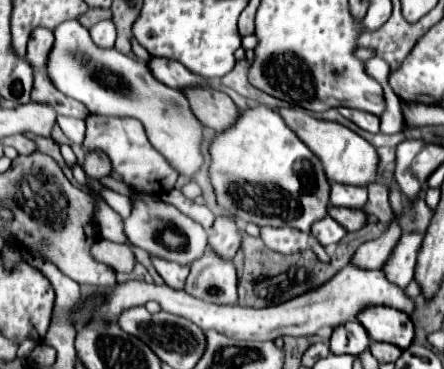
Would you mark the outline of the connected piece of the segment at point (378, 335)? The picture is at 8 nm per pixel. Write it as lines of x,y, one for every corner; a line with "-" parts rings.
371,306
371,310
359,314
359,322
369,330
367,334
371,334
371,340
389,342
401,350
409,348
415,338
411,318
387,306

